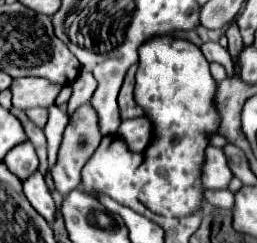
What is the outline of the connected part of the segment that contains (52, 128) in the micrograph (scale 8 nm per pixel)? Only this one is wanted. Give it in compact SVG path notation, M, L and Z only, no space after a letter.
M50 106L48 112L50 112L48 124L44 126L44 132L46 132L46 138L48 138L48 172L46 172L44 178L48 188L53 191L54 183L52 176L50 176L50 170L56 164L56 154L58 154L58 146L60 146L60 138L62 138L64 126L68 124L68 114L60 112L58 106Z

